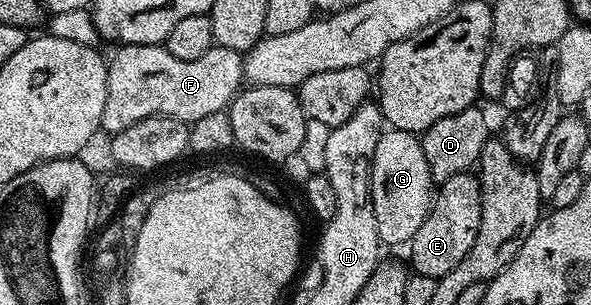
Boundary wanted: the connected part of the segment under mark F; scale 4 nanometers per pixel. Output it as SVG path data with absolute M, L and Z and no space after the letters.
M163 45L120 46L107 64L105 113L101 113L100 128L114 137L154 115L180 119L192 124L209 113L224 110L244 86L244 56L233 49L213 46L197 61L180 61Z

